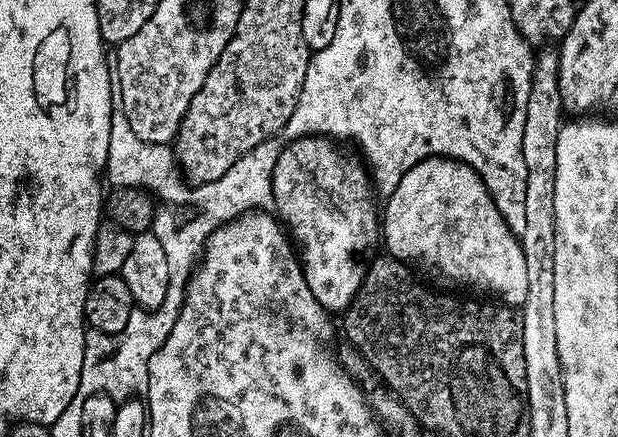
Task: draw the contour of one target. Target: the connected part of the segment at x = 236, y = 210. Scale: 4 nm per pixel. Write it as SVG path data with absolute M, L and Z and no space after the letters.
M115 109L110 114L108 161L104 168L104 179L111 188L141 187L151 192L156 200L152 231L157 235L160 245L164 245L164 254L168 257L168 293L164 293L164 301L156 314L164 317L167 324L176 321L178 310L182 308L186 287L190 284L190 276L194 273L196 260L202 254L207 237L241 215L271 206L274 198L272 173L280 150L279 144L276 144L267 141L256 145L256 149L243 151L232 169L224 173L224 177L191 185L179 168L173 146L140 141L140 137L132 133L132 125L128 125L128 117L124 117L121 109Z

